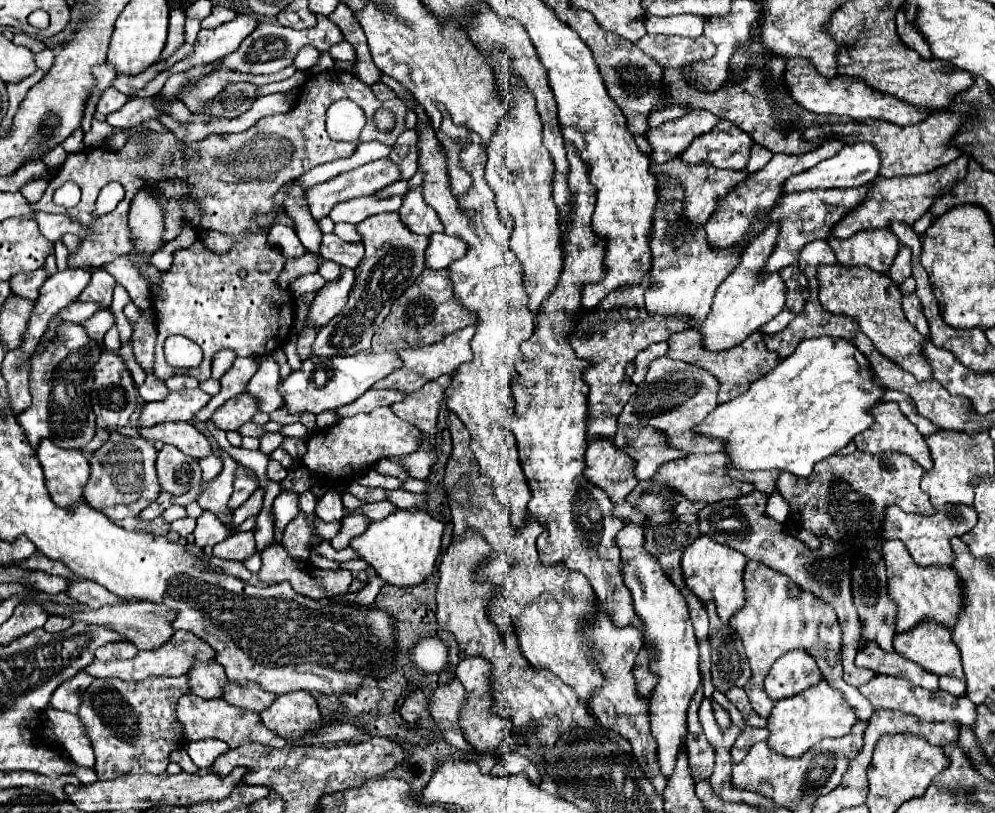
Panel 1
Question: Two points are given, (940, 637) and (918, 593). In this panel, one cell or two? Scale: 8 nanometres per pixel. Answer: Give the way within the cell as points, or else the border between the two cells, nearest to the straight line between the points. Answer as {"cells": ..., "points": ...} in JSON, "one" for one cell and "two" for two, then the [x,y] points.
{"cells":"two","points":[[897,633],[908,632],[922,621],[927,620],[937,621],[952,632]]}

